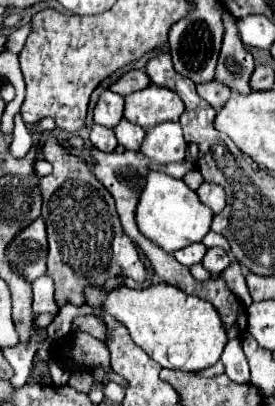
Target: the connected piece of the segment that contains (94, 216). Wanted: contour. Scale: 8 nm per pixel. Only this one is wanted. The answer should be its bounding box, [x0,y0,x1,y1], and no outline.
[39,134,145,306]

